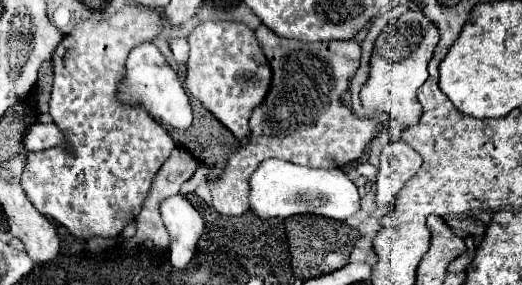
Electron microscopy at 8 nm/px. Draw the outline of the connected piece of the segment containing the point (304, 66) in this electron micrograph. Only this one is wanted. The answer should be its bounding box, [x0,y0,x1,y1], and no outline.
[210,25,378,215]

